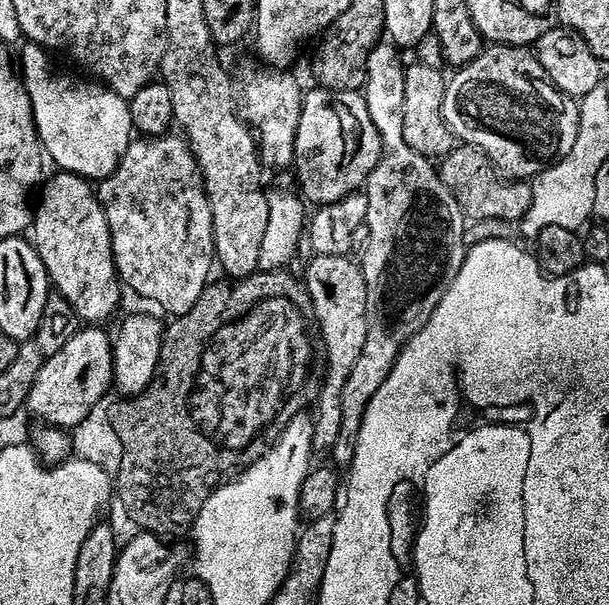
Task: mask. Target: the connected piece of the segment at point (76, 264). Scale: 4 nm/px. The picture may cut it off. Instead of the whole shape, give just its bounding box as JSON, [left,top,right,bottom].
[32,171,120,323]

